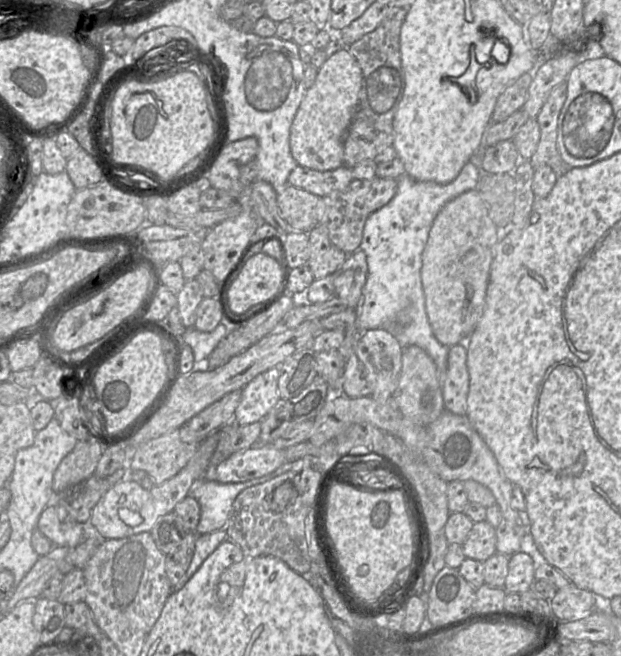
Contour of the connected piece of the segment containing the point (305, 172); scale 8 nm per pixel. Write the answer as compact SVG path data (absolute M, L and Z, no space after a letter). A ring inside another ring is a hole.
M297 165L288 176L288 185L306 190L319 197L344 190L353 180L352 170L342 165L333 170L319 171Z

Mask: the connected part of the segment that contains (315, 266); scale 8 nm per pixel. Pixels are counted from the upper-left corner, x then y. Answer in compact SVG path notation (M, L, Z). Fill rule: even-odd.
M318 225L309 233L309 258L307 266L315 279L332 275L347 259L344 251L333 245L328 237L327 228Z

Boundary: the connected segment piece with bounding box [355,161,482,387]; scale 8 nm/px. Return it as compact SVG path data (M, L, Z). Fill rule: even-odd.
M468 161L459 175L447 184L433 181L418 181L407 174L399 176L395 196L383 207L371 213L366 219L363 237L359 249L366 255L368 271L366 283L362 289L362 297L356 312L356 328L358 334L371 329L385 329L400 343L402 348L411 345L422 348L434 361L441 386L446 378L449 348L442 345L434 336L425 308L425 296L422 287L423 252L426 247L432 224L442 207L458 195L477 188L481 169Z

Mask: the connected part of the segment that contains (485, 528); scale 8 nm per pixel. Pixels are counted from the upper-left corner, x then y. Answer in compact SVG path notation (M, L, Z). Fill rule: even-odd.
M486 520L474 522L462 545L465 557L484 562L496 551L496 529Z

